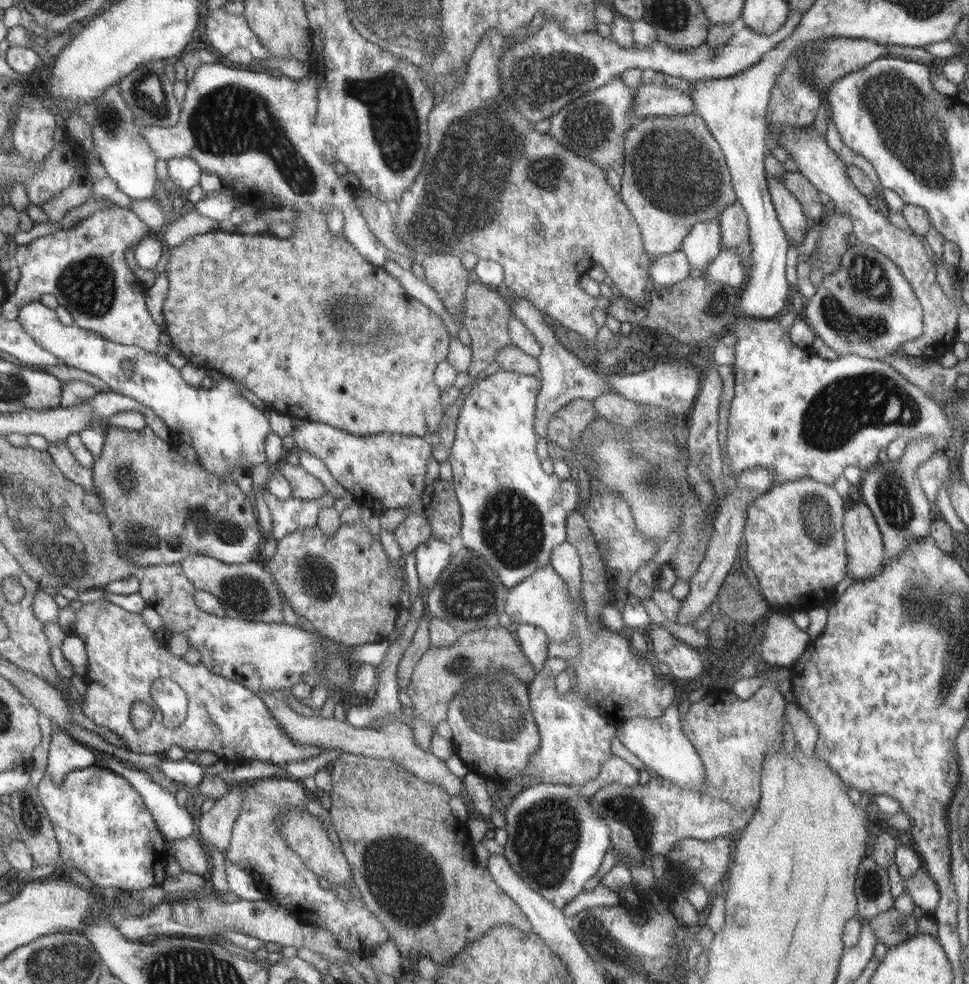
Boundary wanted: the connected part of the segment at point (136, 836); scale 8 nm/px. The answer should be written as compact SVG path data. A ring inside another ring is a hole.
M95 764L68 772L60 784L56 784L46 771L36 787L52 821L62 862L69 869L80 870L98 889L106 892L117 888L128 892L131 890L142 892L149 886L161 886L168 876L165 865L169 855L167 852L169 840L162 836L153 813L145 804L144 792L137 791L123 776Z

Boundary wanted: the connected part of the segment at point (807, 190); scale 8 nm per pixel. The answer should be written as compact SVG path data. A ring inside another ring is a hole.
M798 171L786 172L783 175L786 188L800 201L802 210L811 223L821 223L824 206L820 203L818 189Z

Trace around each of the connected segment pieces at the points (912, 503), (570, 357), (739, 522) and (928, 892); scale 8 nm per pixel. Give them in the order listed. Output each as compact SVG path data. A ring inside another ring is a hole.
M912 439L900 460L879 460L873 467L862 470L859 486L862 498L857 500L864 500L872 509L884 537L885 553L894 558L904 554L910 543L930 535L932 502L922 490L921 480L918 480L918 467L932 458L938 450L934 439Z
M517 297L512 300L511 312L513 315L530 330L537 338L541 346L541 355L537 357L541 370L538 372L542 379L542 390L538 395L537 404L537 432L538 437L546 438L546 425L548 419L554 415L557 410L563 408L574 399L593 400L601 392L610 391L607 382L596 373L592 367L584 365L582 360L578 359L574 353L567 350L558 337L554 335L552 327L546 323L544 313L533 305L531 300L524 297Z
M766 468L745 470L738 475L737 481L730 487L730 491L726 492L717 516L713 520L706 556L704 556L702 564L698 566L698 572L689 578L688 594L681 600L681 610L675 618L678 624L693 622L697 616L701 616L706 611L712 604L712 600L719 596L719 588L726 580L727 574L733 570L734 562L736 562L738 544L743 541L746 520L745 507L774 486L774 477L775 472Z
M925 868L910 878L902 878L904 891L908 891L912 902L931 915L939 904L940 894L936 890L935 880L928 874Z

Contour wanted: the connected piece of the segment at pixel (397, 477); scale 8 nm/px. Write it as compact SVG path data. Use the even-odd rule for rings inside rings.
M300 419L300 426L294 429L291 437L296 443L296 450L304 450L320 458L335 480L352 493L355 501L368 509L382 514L389 509L408 509L418 503L426 488L426 467L432 456L432 446L424 437L381 433L378 435L357 436L332 425L318 421Z

